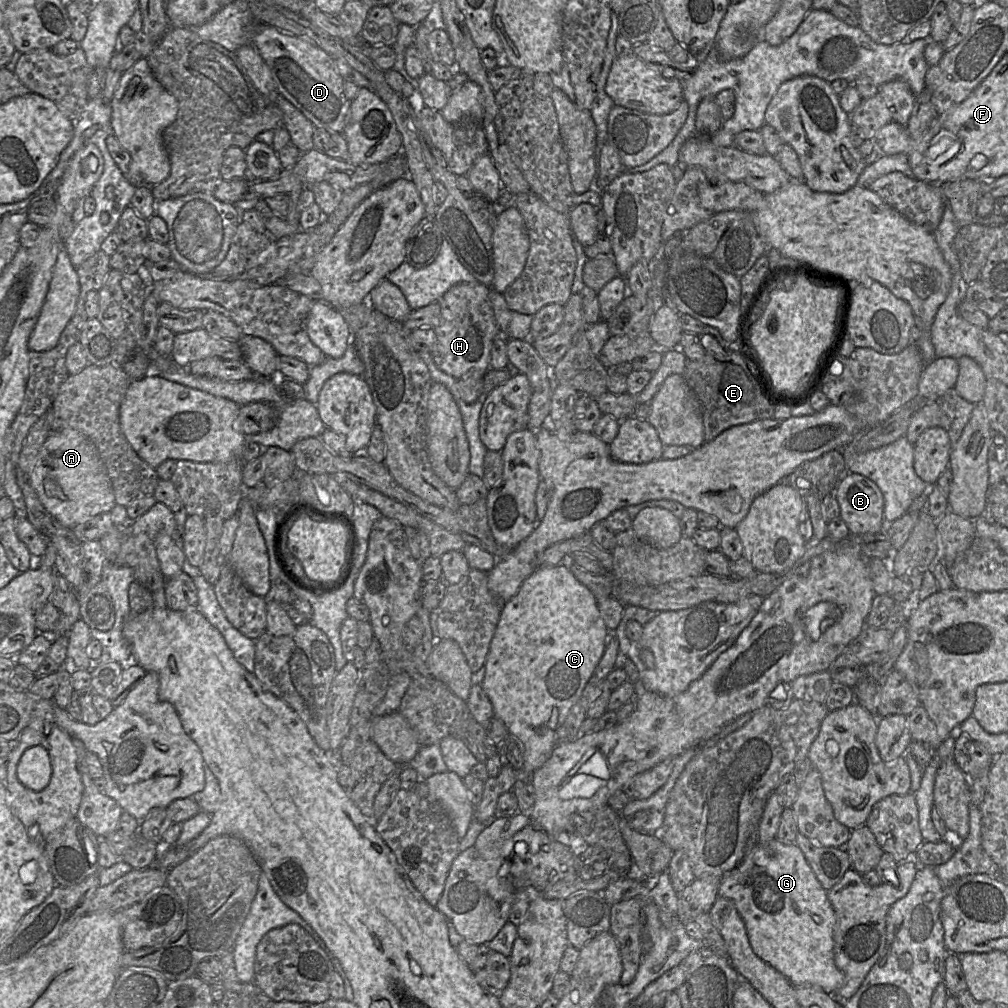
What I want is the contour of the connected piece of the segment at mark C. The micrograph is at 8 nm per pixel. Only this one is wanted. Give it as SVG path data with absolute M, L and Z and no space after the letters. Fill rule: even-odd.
M564 564L556 566L538 567L529 575L519 586L517 591L503 603L495 626L493 636L489 644L489 650L486 655L484 669L485 674L481 686L488 696L494 716L500 719L508 730L508 733L516 736L524 746L522 772L518 772L518 778L530 778L530 775L540 768L549 758L555 745L555 734L558 727L565 721L570 709L580 698L587 682L593 675L601 657L605 652L607 639L609 637L607 628L598 608L598 600L594 594L573 575L571 570ZM557 707L559 715L552 716L552 709Z

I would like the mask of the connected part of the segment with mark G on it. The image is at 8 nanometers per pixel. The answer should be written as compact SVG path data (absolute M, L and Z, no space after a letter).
M775 838L749 847L741 863L722 878L718 896L734 902L745 923L750 945L758 957L785 976L794 987L818 985L836 998L835 993L844 984L844 974L834 961L836 915L827 892L801 849L796 844L786 845Z

